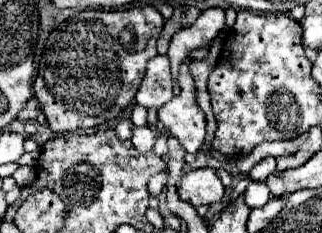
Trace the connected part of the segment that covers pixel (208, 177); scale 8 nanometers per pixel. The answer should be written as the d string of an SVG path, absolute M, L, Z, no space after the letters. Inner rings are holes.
M199 168L185 174L179 182L179 198L193 206L219 202L225 194L223 182L217 178L213 168Z

